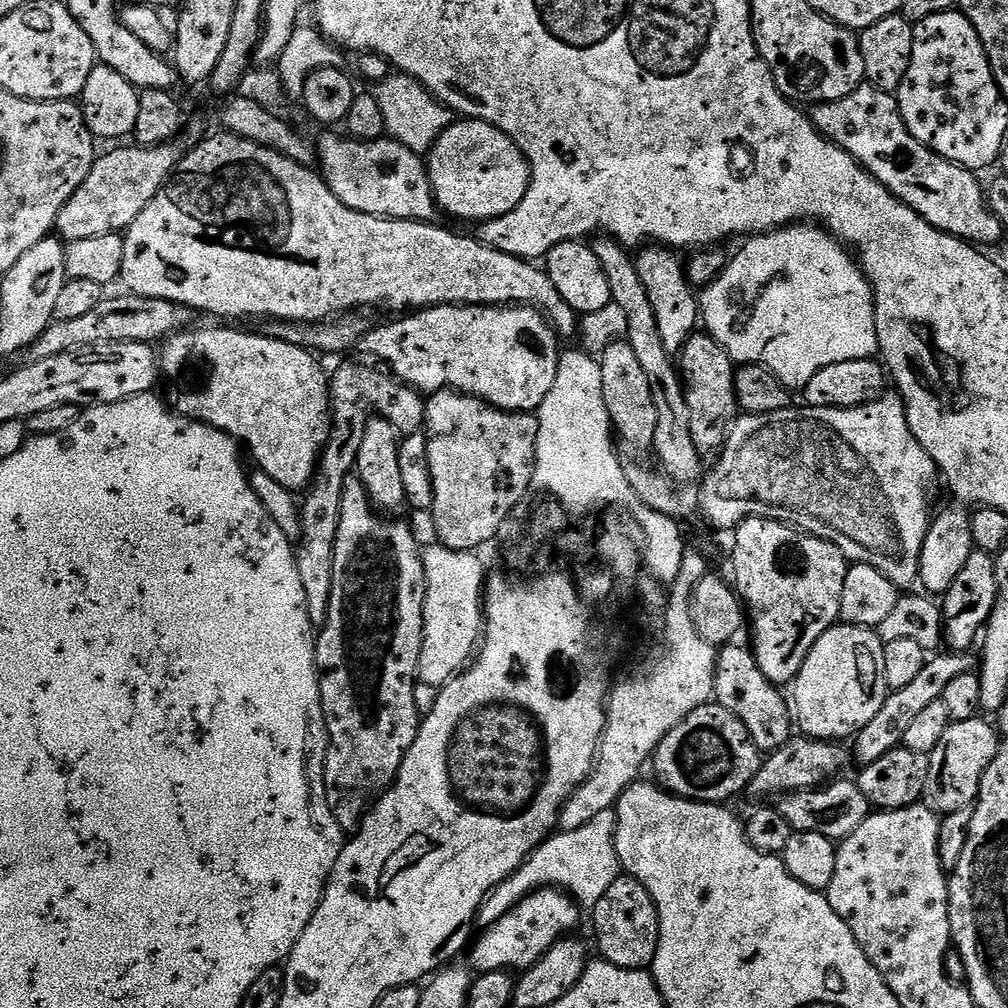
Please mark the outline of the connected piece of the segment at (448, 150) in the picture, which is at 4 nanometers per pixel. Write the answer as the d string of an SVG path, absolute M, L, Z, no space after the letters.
M460 118L449 124L448 129L434 142L426 160L428 160L426 179L432 186L432 196L436 199L436 207L441 213L449 212L460 220L483 222L498 218L502 214L510 214L514 206L518 206L518 202L526 198L532 173L528 167L528 159L524 157L522 150L518 150L518 146L510 137L502 134L502 130L481 120Z

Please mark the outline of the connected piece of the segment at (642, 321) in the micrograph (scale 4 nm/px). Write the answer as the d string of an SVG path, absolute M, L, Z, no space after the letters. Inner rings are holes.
M603 234L597 235L590 246L594 250L594 258L598 258L598 262L602 262L602 270L606 270L606 282L610 282L612 302L622 306L623 313L626 314L626 343L634 350L634 355L646 373L646 379L650 381L650 395L654 398L654 410L658 413L658 430L654 430L651 447L651 451L656 452L655 463L673 485L692 484L696 479L699 481L705 475L706 464L698 446L694 446L694 434L690 430L690 406L686 403L684 382L673 357L666 346L662 346L658 322L654 319L650 298L646 298L646 286L642 286L642 278L638 278L633 253L617 240Z

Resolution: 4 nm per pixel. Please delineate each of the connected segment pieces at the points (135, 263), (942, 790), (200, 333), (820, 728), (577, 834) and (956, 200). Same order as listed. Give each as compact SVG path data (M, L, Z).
M223 134L224 136L212 136L200 141L191 152L185 156L184 161L176 167L172 177L164 183L164 188L158 190L158 194L154 198L154 202L150 202L150 206L146 206L146 210L142 210L142 214L138 214L138 218L134 218L134 222L128 231L123 233L124 249L122 250L122 270L120 271L120 280L125 284L127 291L133 296L145 296L146 298L162 298L169 300L175 304L185 304L187 308L195 310L197 313L210 312L214 316L222 316L224 318L248 318L250 316L265 316L265 321L268 322L287 322L290 324L317 324L320 320L330 320L341 314L351 313L353 310L364 310L360 308L372 308L375 304L385 304L388 308L393 308L396 314L403 313L405 310L419 310L422 308L434 308L437 304L487 304L489 306L531 306L539 310L544 319L551 324L552 329L556 331L557 337L565 338L564 336L575 337L578 332L578 313L569 306L562 298L562 294L558 294L558 290L554 290L554 282L550 282L547 271L543 267L537 266L535 263L519 260L516 256L510 254L502 254L500 248L491 248L482 243L475 235L459 236L456 232L451 232L448 228L439 228L439 223L425 222L422 220L387 220L384 216L375 216L374 214L366 214L354 210L350 206L346 206L341 200L332 193L328 187L327 179L319 171L311 172L313 169L306 164L294 162L288 156L283 156L282 153L274 151L272 148L267 148L261 144L250 142L241 136L233 136L231 134Z
M984 718L974 720L953 720L938 746L930 753L930 774L928 775L927 803L933 812L947 814L963 808L972 808L980 797L980 783L1000 749L1001 733L992 728Z
M193 326L163 341L158 352L158 368L168 379L166 403L177 416L185 416L234 437L256 459L255 467L282 486L307 489L324 452L332 429L330 376L317 357L306 348L276 340L267 334L255 336L236 328Z
M837 623L806 654L806 662L802 662L802 670L796 676L796 704L794 700L794 716L798 728L803 735L812 736L815 740L831 740L844 742L855 737L857 731L882 710L884 699L889 694L888 683L884 680L884 643L870 628L860 628L856 624Z
M602 810L602 814L597 814L591 822L586 822L586 826L581 826L578 830L557 831L541 842L526 857L524 865L517 872L510 874L510 878L489 892L478 913L478 920L484 926L493 924L523 896L549 886L567 892L581 909L591 910L621 875L620 859L616 853L616 814L613 810Z
M865 82L850 94L846 94L846 98L815 105L811 109L810 119L812 125L825 138L837 144L842 150L846 150L850 158L857 160L872 177L882 182L882 186L886 186L890 194L894 194L906 206L913 208L919 216L926 218L930 226L976 246L996 244L1006 236L1006 229L1001 226L1000 219L986 207L986 192L982 184L980 188L979 182L976 181L979 180L977 173L958 166L942 158L934 150L922 146L922 142L918 142L918 138L914 138L914 134L906 130L906 122L902 122L900 107L893 93L883 92Z

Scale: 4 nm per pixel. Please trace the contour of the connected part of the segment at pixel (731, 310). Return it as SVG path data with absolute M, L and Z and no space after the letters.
M801 222L790 224L786 228L778 228L770 232L753 234L743 241L744 244L736 252L736 257L729 259L723 270L720 271L720 277L712 284L703 285L699 293L700 314L702 324L707 335L714 337L723 348L726 354L737 365L742 364L760 364L763 368L768 368L776 375L780 383L789 390L802 390L818 370L826 366L834 366L834 362L854 362L855 360L873 359L880 351L878 342L878 326L876 325L876 303L872 297L872 287L865 278L864 271L860 268L857 257L845 245L841 244L831 232L823 227L817 226L812 222Z

